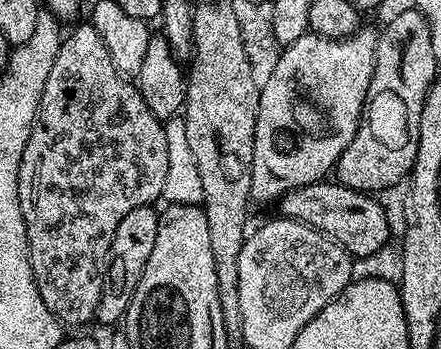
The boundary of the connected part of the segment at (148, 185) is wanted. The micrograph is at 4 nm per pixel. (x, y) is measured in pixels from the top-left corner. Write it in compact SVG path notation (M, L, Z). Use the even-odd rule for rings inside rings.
M89 23L79 25L71 34L64 36L59 43L57 59L53 59L53 68L49 70L49 79L45 83L45 91L41 91L41 103L35 116L35 125L31 128L29 143L25 143L21 163L19 164L19 178L17 179L17 195L21 215L25 219L25 235L27 236L27 250L33 267L33 279L37 283L37 291L53 311L53 315L64 326L83 325L95 321L97 303L101 299L103 276L107 274L107 266L111 257L111 244L115 238L117 227L121 227L121 219L129 215L129 211L137 211L137 207L145 207L158 202L163 195L165 175L169 171L169 143L165 143L164 122L145 107L145 99L139 93L139 86L134 80L128 79L124 74L113 67L113 59L109 59L109 51L97 35L97 31Z

